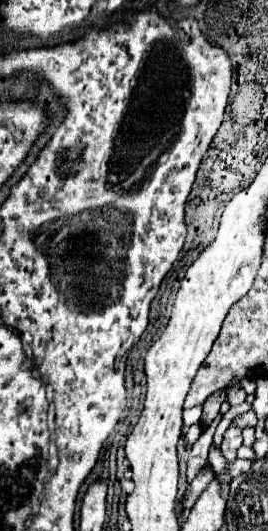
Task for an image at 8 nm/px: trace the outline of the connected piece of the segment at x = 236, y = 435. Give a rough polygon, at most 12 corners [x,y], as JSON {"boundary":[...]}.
{"boundary":[[227,429],[221,453],[233,461],[243,443],[241,429]]}

